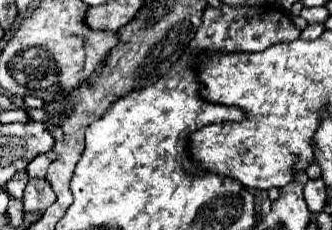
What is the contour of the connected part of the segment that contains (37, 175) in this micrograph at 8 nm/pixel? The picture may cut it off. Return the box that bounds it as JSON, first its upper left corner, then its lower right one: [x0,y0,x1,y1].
[27,151,53,179]

